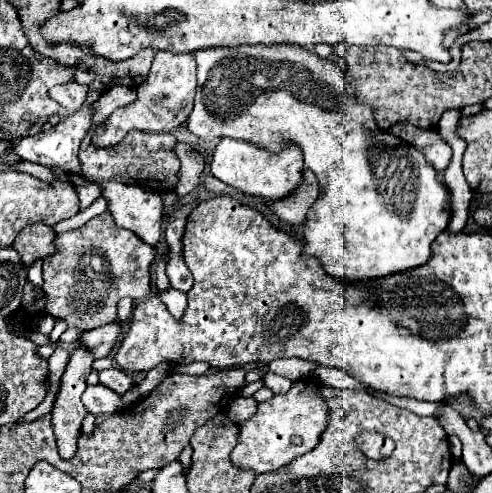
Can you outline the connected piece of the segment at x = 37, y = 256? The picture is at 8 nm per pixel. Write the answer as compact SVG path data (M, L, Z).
M31 224L29 228L23 228L23 232L15 238L15 244L11 248L15 248L21 254L23 262L31 266L37 260L45 260L47 256L51 256L51 252L57 252L53 244L55 236L57 232L51 226Z

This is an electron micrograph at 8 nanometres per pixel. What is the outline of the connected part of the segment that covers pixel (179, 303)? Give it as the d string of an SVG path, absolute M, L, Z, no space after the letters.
M169 288L169 290L161 292L159 296L161 296L163 304L167 306L167 310L169 310L175 318L181 318L181 314L183 314L183 310L185 310L185 306L187 306L187 296L185 296L183 292L175 290L175 288Z

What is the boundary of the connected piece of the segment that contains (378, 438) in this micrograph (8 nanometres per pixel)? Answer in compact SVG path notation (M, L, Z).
M363 432L361 436L357 436L357 450L369 456L371 460L385 460L394 449L393 440L379 432Z

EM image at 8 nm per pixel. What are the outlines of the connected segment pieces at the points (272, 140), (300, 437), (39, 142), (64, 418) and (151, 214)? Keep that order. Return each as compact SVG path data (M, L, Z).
M279 44L279 46L237 46L237 48L205 48L197 52L197 78L205 80L205 100L203 94L195 96L195 106L187 118L187 128L191 134L203 140L213 140L213 138L235 138L243 140L249 144L255 144L259 148L265 148L267 152L281 152L285 146L295 144L301 148L301 154L305 158L305 168L313 170L319 186L321 186L321 196L315 200L315 204L309 208L305 224L303 224L303 252L309 258L317 258L321 266L325 266L325 272L341 282L357 282L357 280L377 280L379 276L391 276L393 272L405 272L409 268L417 268L421 264L427 264L431 256L431 244L441 234L451 218L451 212L445 208L449 206L449 190L441 182L441 178L435 174L435 168L413 148L411 144L405 144L397 140L395 146L383 146L377 148L377 138L395 138L387 132L381 132L375 126L373 120L373 110L365 104L359 104L355 98L351 98L345 90L343 84L343 74L337 70L337 66L329 58L319 58L317 54L309 52L307 48L301 46L289 46L289 44Z
M295 382L287 394L275 394L257 406L255 416L239 424L237 444L231 452L235 468L253 472L273 472L293 458L311 452L327 424L327 404L319 396L315 382Z
M83 106L77 112L63 118L51 130L15 140L13 150L15 150L17 156L21 156L27 162L37 162L37 164L43 164L43 166L49 166L49 168L55 166L55 168L61 168L65 174L79 174L81 176L81 164L79 164L77 152L79 152L79 144L81 144L83 136L87 134L87 130L91 126L91 116L93 116L93 106Z
M81 344L75 346L73 354L71 354L71 360L67 364L67 370L65 370L65 378L61 376L61 386L59 386L59 392L55 396L55 402L53 402L53 408L51 408L51 426L53 426L53 432L55 432L55 442L57 442L57 452L63 460L69 460L75 456L77 452L77 438L81 436L81 424L83 424L83 418L87 416L87 410L81 402L81 394L85 392L87 384L85 384L85 378L91 374L91 364L93 364L93 356L91 352L87 352L87 348L83 348Z
M97 182L97 184L101 188L101 196L107 200L107 212L113 216L113 222L137 234L143 242L155 246L161 236L161 212L163 212L161 196L151 188L141 188L137 184L121 182Z

